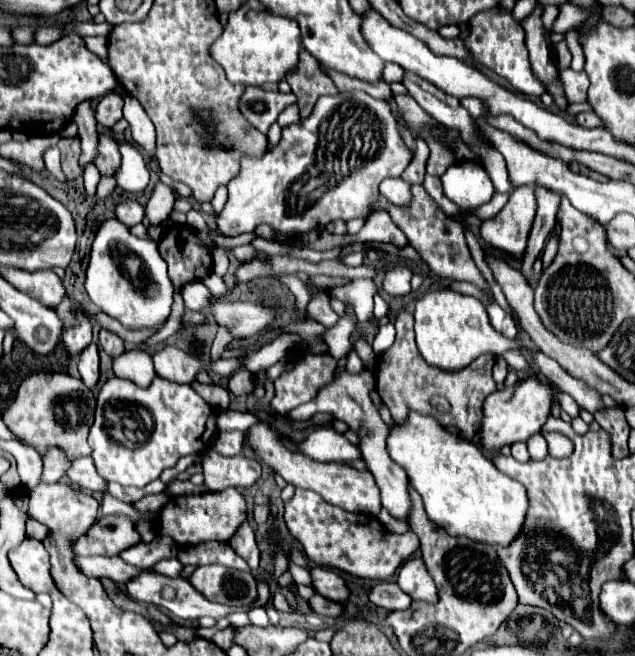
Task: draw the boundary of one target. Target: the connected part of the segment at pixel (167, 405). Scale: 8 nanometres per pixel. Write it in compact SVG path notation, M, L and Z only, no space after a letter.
M111 377L99 389L95 423L89 431L93 461L107 481L119 485L145 487L157 479L163 469L191 453L207 451L217 431L217 415L193 389L185 383L171 383L155 377L147 389L137 387L129 379Z

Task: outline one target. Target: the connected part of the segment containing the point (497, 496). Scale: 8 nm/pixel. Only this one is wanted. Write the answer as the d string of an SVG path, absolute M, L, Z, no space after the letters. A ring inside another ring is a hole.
M411 413L405 425L397 425L397 461L409 475L411 485L419 491L425 503L425 511L431 521L443 527L453 537L469 537L493 547L509 547L515 541L515 535L523 531L525 517L529 511L527 489L515 479L501 473L471 441L461 441L455 435L447 433L435 419Z

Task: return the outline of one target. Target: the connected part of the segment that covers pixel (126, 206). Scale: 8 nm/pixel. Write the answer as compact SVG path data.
M123 197L117 205L115 205L115 217L125 223L127 227L133 227L137 223L141 223L145 211L143 211L143 205L137 201L137 199L131 199L131 197Z

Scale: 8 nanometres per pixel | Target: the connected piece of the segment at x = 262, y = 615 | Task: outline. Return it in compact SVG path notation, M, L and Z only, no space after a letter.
M257 607L257 609L249 611L249 619L251 619L251 623L257 625L257 627L269 627L269 625L271 625L271 623L269 623L269 617L267 617L267 613L265 613L263 607Z

